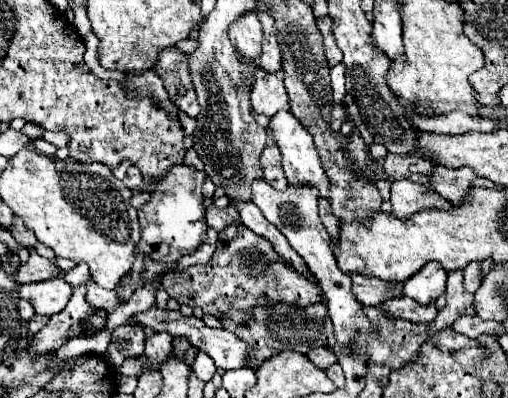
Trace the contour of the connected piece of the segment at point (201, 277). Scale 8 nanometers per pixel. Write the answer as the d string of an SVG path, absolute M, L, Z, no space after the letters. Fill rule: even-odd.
M230 224L226 230L218 232L216 252L206 264L196 264L178 272L166 272L162 276L162 286L180 306L202 308L204 314L212 314L216 318L222 318L230 310L248 312L250 308L278 302L296 304L302 308L324 302L318 280L302 276L300 272L294 272L294 268L286 268L270 242L256 232L250 232L250 228L242 224Z

